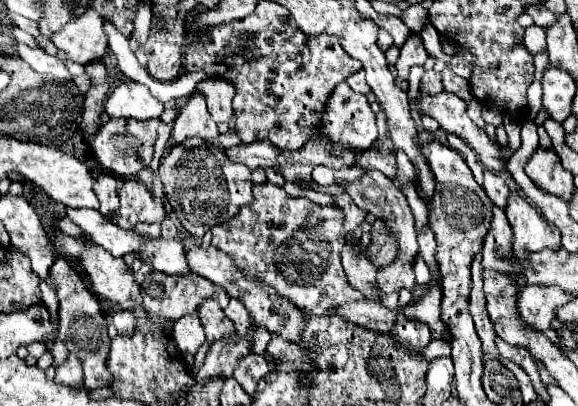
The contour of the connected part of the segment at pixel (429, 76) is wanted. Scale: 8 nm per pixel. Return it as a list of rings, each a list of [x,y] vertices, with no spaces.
[[[426,71],[422,75],[422,81],[420,81],[420,93],[426,93],[426,95],[438,95],[444,91],[444,85],[442,85],[442,75],[438,71]]]

